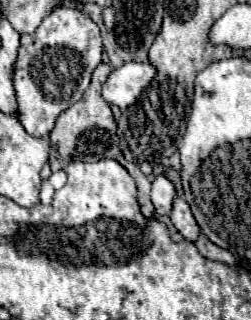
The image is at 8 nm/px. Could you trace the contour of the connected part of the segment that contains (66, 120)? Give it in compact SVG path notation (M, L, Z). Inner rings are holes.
M101 62L95 72L93 72L93 78L91 78L91 84L89 88L85 90L83 98L79 102L75 102L71 108L67 108L59 118L57 118L57 124L53 128L53 132L49 134L49 140L51 140L51 168L53 172L55 170L61 170L65 164L69 164L73 158L81 160L81 162L97 162L97 160L103 160L103 158L114 158L117 160L134 178L137 185L137 196L139 196L139 206L141 206L141 212L145 218L153 218L155 216L155 210L153 210L153 204L151 204L151 198L149 198L149 192L151 192L151 182L149 178L141 172L138 165L126 160L119 148L119 136L117 136L117 122L113 118L113 112L111 112L111 106L101 98L101 86L105 84L107 76L111 72L111 66Z

